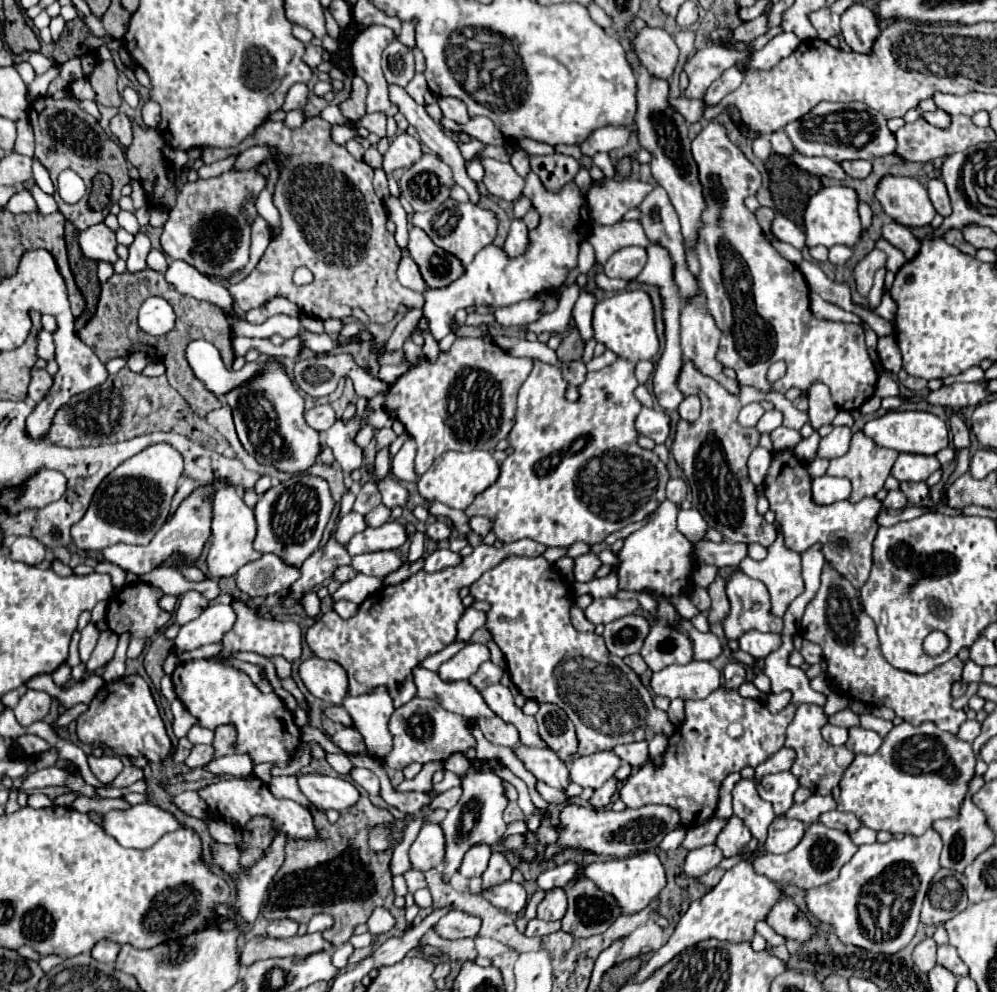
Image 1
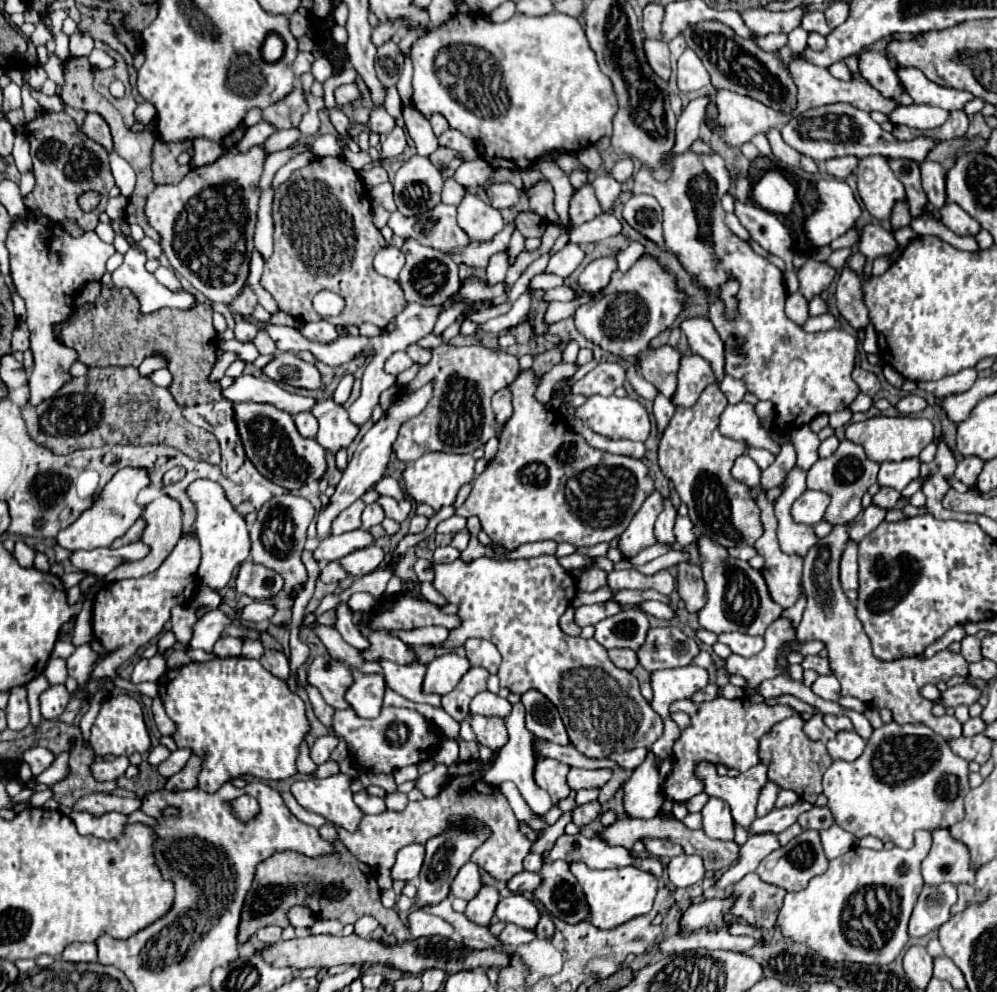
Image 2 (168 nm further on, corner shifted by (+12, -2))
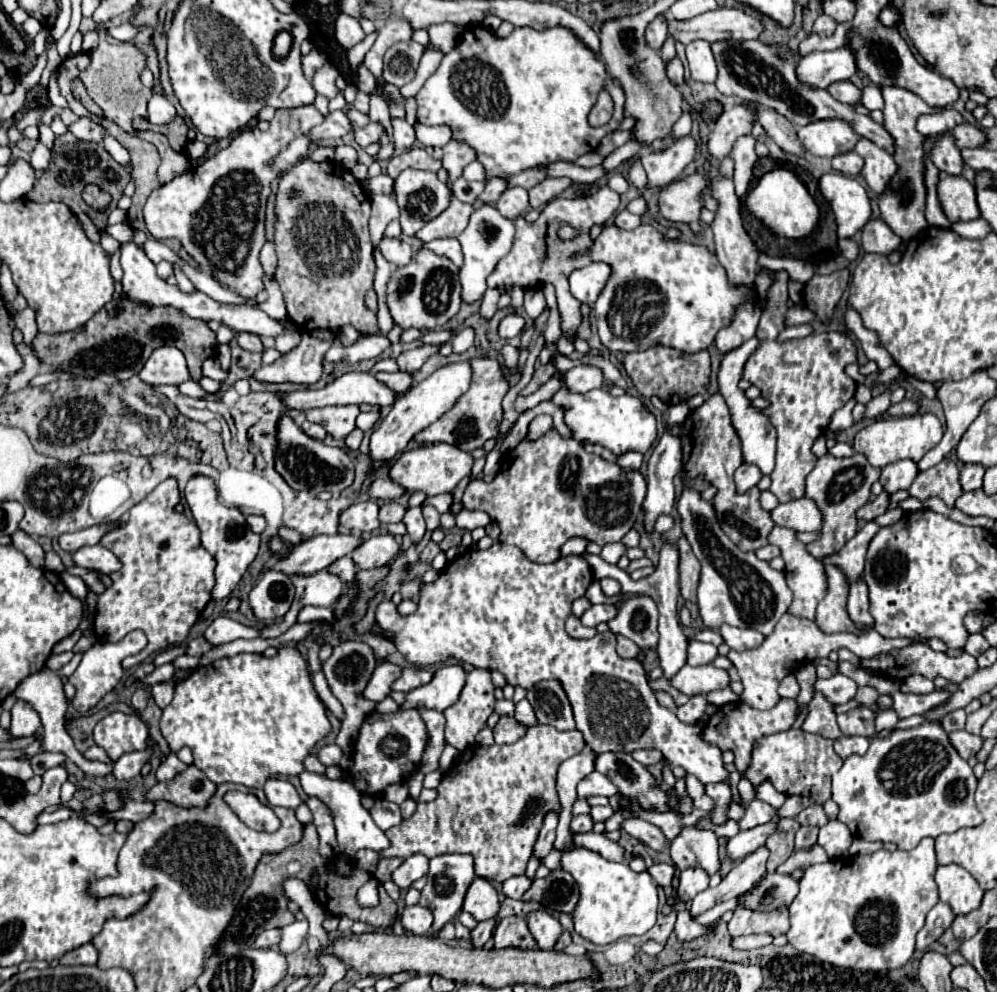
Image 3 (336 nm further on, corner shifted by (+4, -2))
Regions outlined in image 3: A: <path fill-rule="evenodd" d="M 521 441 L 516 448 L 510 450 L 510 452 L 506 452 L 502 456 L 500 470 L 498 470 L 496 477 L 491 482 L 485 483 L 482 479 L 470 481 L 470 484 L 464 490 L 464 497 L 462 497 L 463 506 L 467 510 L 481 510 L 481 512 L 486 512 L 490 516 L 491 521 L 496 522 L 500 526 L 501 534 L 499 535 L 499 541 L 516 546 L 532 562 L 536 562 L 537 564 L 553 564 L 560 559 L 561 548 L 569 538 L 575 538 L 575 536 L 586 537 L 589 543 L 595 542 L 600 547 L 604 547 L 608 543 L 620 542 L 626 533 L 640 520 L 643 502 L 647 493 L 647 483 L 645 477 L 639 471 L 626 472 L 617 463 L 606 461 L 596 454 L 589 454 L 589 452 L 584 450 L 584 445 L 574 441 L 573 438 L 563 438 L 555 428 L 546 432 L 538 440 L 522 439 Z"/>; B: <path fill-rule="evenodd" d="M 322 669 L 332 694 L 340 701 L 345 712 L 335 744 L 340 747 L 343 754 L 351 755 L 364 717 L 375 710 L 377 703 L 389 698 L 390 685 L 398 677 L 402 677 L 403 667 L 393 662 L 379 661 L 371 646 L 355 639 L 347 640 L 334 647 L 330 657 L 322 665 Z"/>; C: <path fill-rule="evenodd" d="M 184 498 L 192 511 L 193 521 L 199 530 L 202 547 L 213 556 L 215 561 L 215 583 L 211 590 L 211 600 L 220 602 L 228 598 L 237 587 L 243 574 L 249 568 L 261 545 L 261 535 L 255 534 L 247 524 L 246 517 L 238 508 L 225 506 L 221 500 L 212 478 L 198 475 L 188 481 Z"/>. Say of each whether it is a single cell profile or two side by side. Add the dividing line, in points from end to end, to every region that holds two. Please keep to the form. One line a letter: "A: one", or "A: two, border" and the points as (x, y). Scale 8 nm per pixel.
A: one
B: two, border (379, 661), (362, 692), (365, 698), (377, 702)
C: one

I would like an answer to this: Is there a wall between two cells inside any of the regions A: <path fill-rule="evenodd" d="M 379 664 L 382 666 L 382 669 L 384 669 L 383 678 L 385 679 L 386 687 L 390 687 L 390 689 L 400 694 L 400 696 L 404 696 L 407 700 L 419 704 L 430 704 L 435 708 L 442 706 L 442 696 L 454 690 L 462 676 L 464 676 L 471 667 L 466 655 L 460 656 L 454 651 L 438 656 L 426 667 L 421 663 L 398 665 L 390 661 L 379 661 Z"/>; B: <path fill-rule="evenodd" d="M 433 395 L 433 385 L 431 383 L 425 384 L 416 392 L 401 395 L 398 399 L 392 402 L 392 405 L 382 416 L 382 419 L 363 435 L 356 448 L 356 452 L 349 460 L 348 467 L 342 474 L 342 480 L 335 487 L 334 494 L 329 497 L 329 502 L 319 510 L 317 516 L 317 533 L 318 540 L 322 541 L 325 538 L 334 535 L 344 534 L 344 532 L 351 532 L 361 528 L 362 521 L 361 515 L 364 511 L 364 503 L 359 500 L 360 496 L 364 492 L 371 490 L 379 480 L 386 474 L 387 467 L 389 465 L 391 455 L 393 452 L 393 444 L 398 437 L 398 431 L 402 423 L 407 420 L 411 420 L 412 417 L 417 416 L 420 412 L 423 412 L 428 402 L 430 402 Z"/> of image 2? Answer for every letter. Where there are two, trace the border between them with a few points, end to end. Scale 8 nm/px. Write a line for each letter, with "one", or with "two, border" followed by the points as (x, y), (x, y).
A: two, border (426, 667), (422, 681), (423, 690), (426, 693), (433, 692), (442, 695)
B: two, border (358, 499), (348, 505), (331, 522), (331, 533)

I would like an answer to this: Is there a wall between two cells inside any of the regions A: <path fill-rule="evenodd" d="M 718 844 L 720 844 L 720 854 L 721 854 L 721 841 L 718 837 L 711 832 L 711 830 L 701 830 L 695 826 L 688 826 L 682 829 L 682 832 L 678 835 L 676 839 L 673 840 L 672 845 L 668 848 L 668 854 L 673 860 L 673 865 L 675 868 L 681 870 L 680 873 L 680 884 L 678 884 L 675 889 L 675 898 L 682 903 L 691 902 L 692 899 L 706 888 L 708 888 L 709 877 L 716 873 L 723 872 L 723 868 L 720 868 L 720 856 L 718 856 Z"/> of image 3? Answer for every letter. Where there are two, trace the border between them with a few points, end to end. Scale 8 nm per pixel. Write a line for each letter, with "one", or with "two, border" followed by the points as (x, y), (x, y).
A: two, border (681, 871), (689, 868), (700, 868), (708, 877)

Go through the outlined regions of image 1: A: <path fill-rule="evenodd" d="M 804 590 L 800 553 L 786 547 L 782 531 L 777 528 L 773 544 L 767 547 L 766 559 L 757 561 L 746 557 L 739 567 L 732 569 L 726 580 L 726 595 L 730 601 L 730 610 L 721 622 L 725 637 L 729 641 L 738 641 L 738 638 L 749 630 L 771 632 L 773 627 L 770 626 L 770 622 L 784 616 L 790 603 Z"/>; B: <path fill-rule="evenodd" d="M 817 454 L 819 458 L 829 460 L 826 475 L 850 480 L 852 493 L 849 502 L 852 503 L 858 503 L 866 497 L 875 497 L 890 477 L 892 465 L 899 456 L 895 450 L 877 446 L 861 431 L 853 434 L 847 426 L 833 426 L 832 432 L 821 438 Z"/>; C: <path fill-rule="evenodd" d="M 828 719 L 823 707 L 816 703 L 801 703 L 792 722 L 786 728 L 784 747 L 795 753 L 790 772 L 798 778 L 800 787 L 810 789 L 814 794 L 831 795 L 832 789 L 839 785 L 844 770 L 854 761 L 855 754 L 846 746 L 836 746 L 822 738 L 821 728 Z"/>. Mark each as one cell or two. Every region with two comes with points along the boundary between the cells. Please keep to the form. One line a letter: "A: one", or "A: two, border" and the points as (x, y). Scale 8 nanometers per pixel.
A: two, border (739, 566), (750, 577), (759, 579), (767, 588), (770, 599), (770, 611), (776, 619)
B: two, border (853, 434), (848, 449), (841, 455), (832, 457), (829, 460)
C: one

